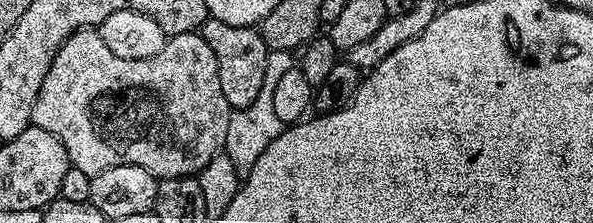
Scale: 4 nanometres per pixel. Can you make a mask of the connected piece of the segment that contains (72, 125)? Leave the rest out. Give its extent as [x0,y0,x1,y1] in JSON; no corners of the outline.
[30,28,232,180]

